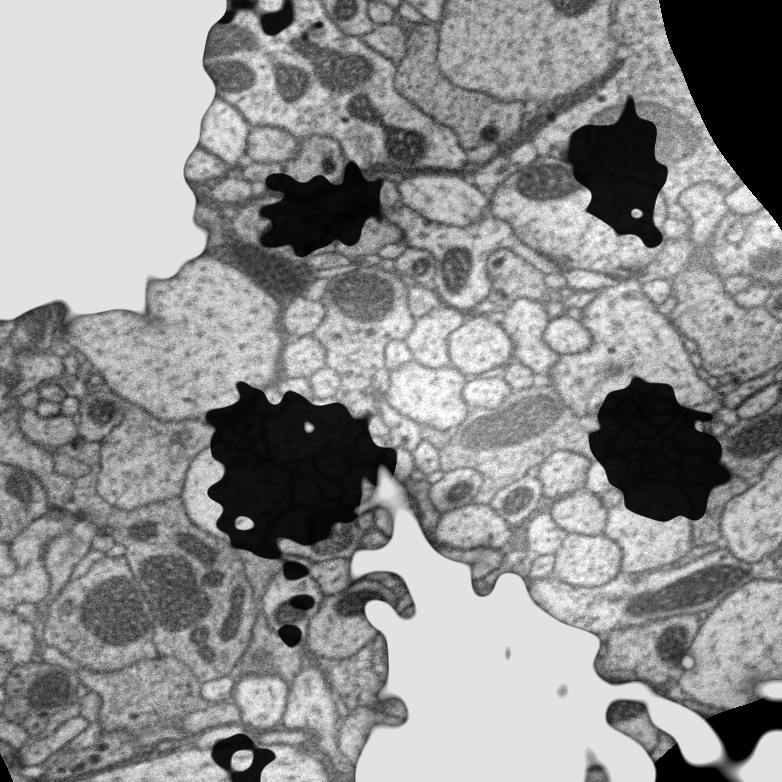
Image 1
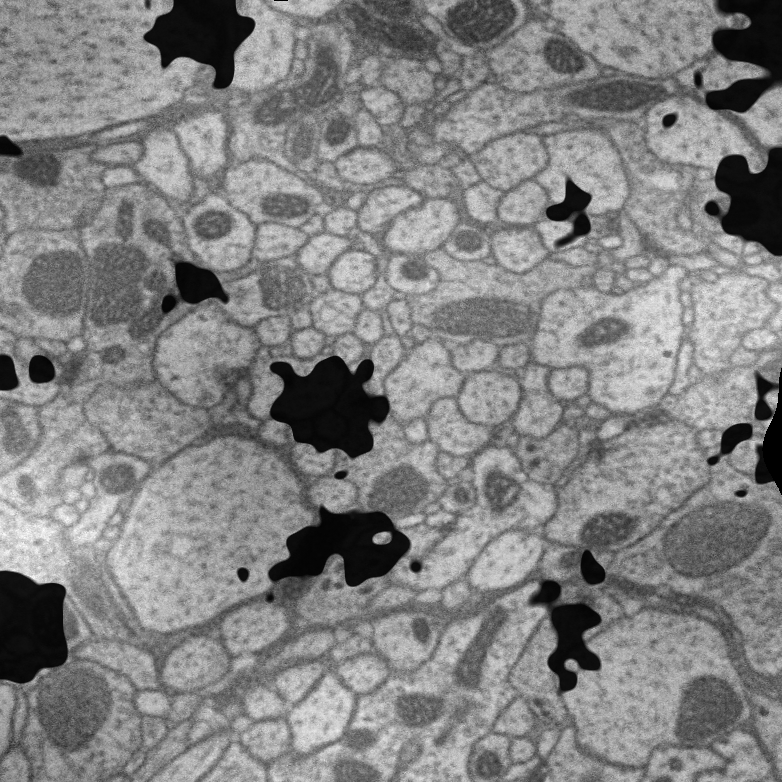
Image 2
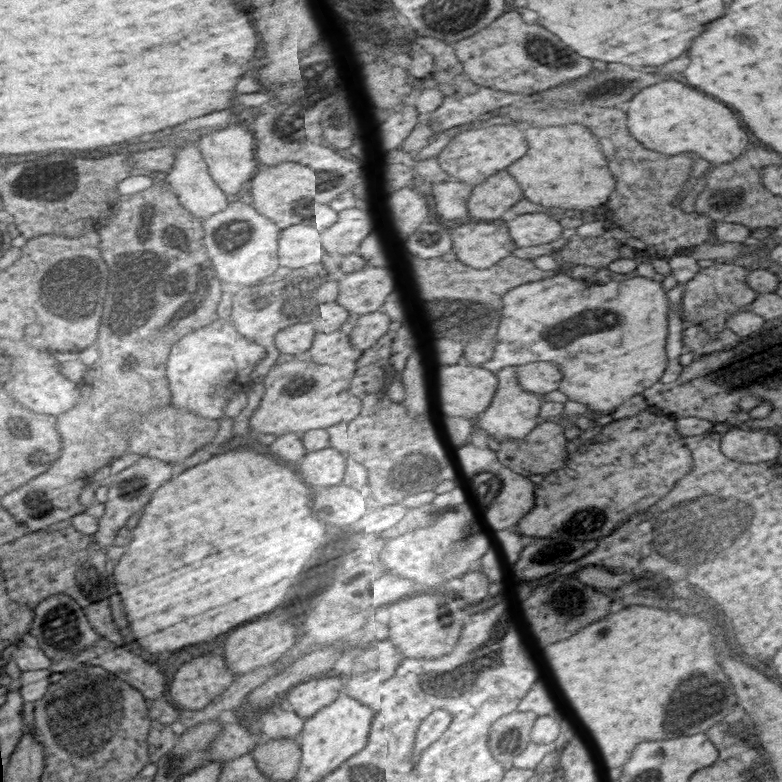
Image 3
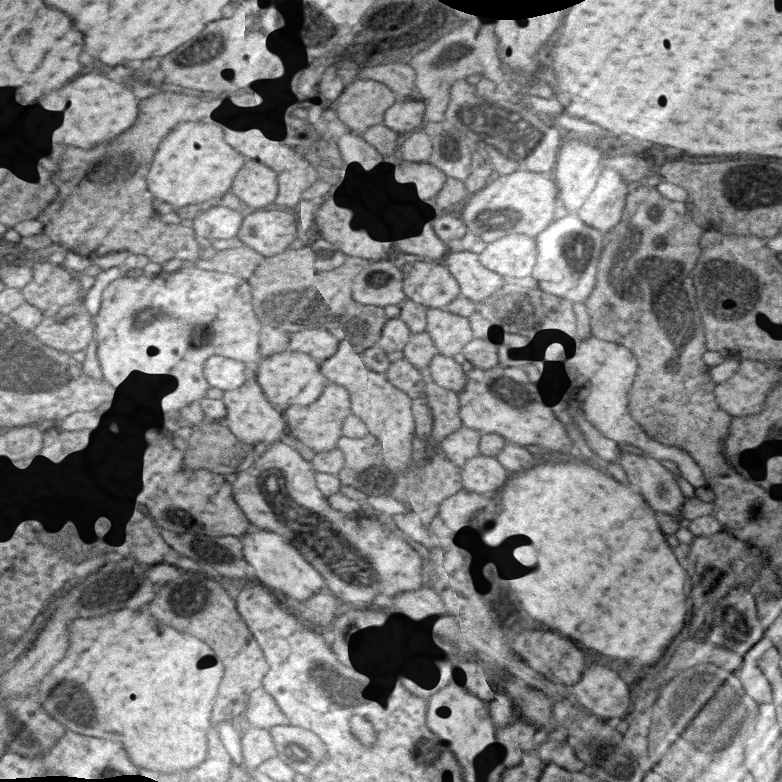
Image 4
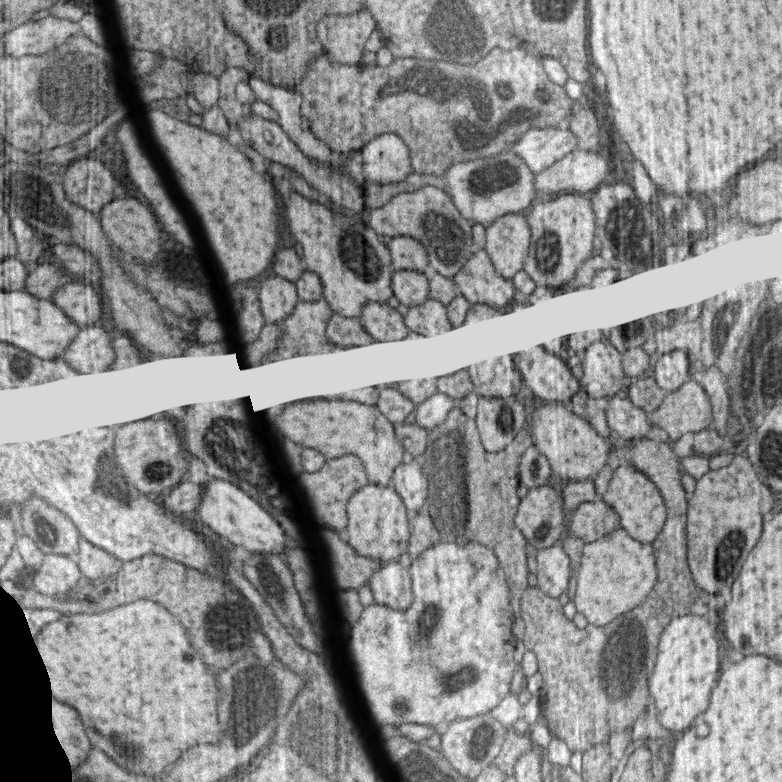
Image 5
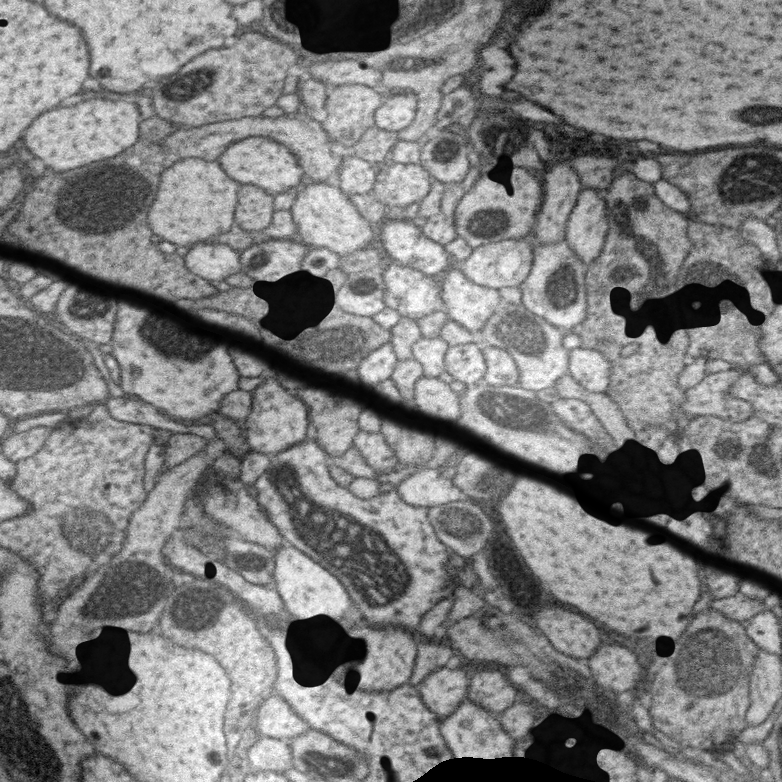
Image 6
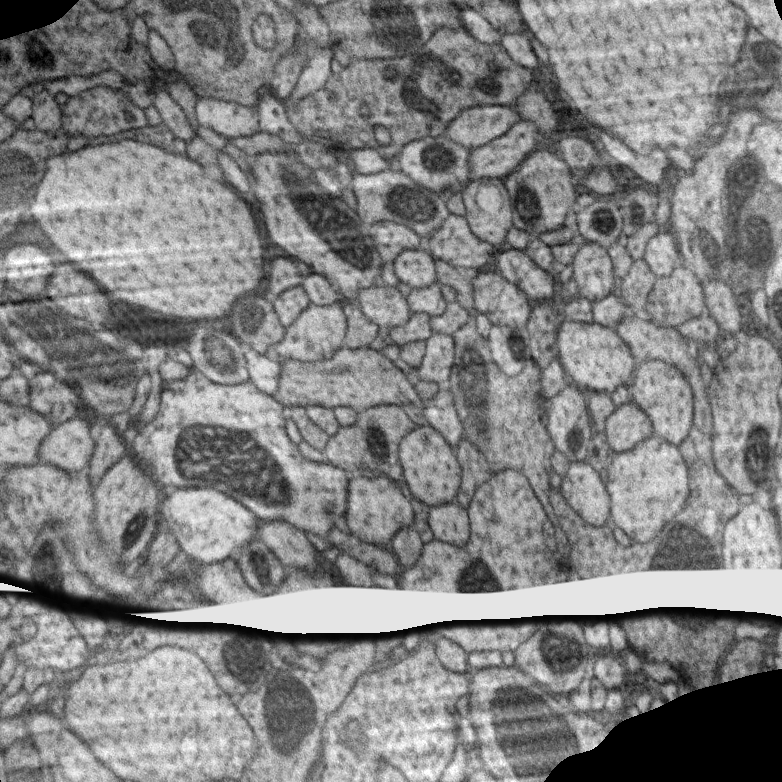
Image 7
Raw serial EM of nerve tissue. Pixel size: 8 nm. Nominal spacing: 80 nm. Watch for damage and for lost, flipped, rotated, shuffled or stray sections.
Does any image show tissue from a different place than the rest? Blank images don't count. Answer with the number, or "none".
none

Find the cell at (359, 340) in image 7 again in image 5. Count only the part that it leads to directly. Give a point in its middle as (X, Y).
(345, 331)

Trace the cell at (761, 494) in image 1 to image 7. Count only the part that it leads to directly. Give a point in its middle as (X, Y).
(751, 554)

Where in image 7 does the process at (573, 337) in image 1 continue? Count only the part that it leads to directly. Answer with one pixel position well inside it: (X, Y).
(451, 524)

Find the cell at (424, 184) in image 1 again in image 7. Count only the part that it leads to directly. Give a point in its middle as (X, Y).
(206, 523)

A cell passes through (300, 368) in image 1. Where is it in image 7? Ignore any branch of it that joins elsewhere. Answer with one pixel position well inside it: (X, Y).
(289, 304)

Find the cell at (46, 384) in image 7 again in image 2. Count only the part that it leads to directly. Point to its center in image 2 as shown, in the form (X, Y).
(292, 683)

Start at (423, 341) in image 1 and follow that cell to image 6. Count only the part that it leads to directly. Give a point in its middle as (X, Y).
(335, 409)

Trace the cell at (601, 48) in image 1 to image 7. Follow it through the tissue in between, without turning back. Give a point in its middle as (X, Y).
(164, 719)

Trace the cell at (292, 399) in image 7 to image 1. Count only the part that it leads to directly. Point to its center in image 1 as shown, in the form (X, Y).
(432, 397)

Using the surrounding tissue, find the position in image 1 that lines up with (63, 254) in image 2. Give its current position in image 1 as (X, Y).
(136, 640)

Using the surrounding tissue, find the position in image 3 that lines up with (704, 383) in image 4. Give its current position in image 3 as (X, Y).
(96, 379)

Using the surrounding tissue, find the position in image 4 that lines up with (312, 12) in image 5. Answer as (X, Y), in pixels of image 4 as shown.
(764, 420)

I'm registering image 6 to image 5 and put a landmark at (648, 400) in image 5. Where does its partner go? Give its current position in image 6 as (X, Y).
(366, 142)

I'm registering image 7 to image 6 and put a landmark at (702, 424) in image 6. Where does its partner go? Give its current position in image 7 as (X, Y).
(263, 72)

